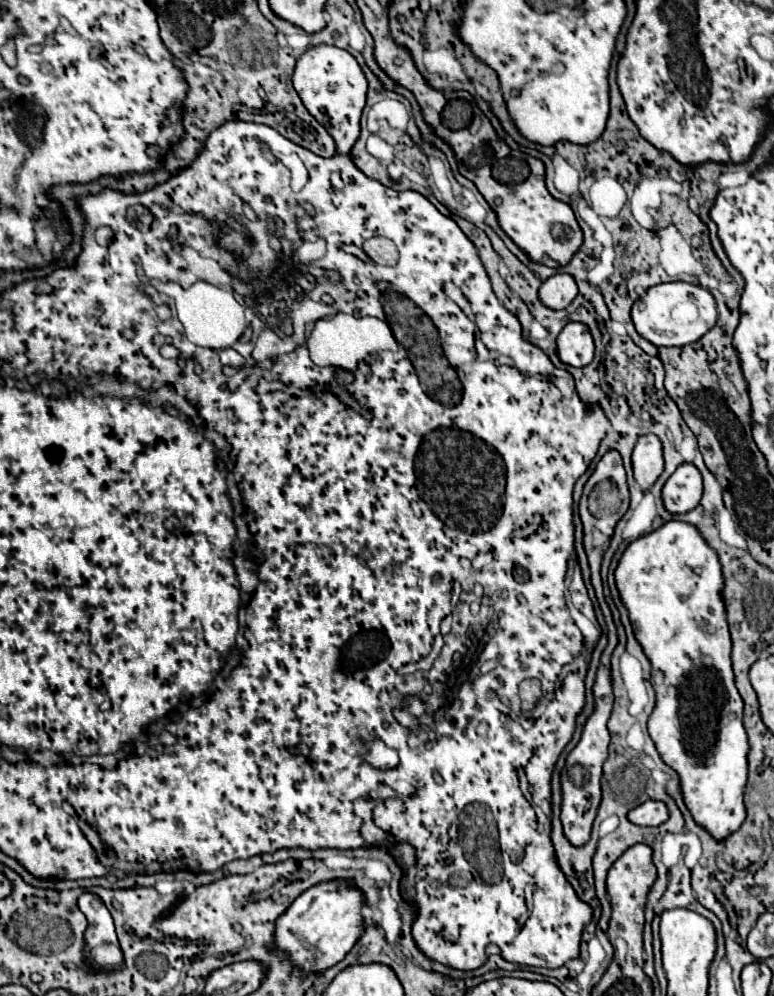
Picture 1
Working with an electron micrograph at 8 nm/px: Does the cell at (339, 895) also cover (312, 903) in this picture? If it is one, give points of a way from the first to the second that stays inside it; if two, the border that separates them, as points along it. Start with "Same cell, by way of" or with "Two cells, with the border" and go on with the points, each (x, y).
Same cell, by way of (326, 898)

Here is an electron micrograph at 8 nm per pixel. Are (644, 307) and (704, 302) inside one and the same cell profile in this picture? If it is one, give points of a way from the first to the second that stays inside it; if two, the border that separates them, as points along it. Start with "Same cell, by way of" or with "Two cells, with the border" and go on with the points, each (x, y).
Same cell, by way of (679, 293), (689, 287)

